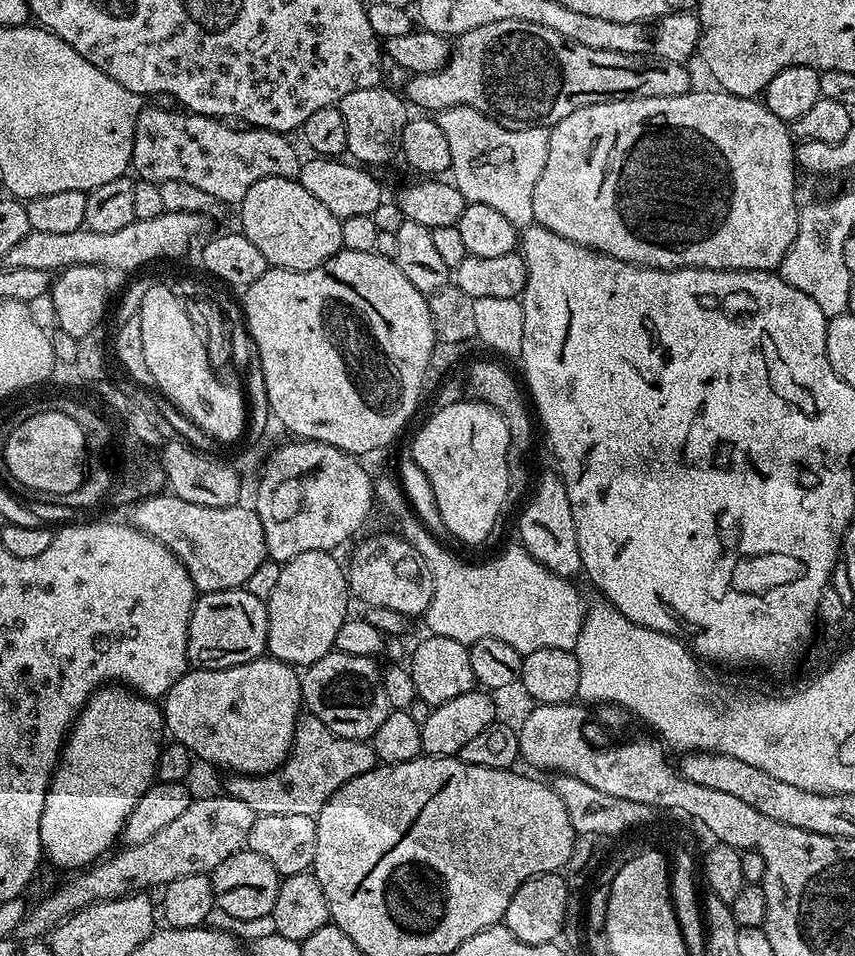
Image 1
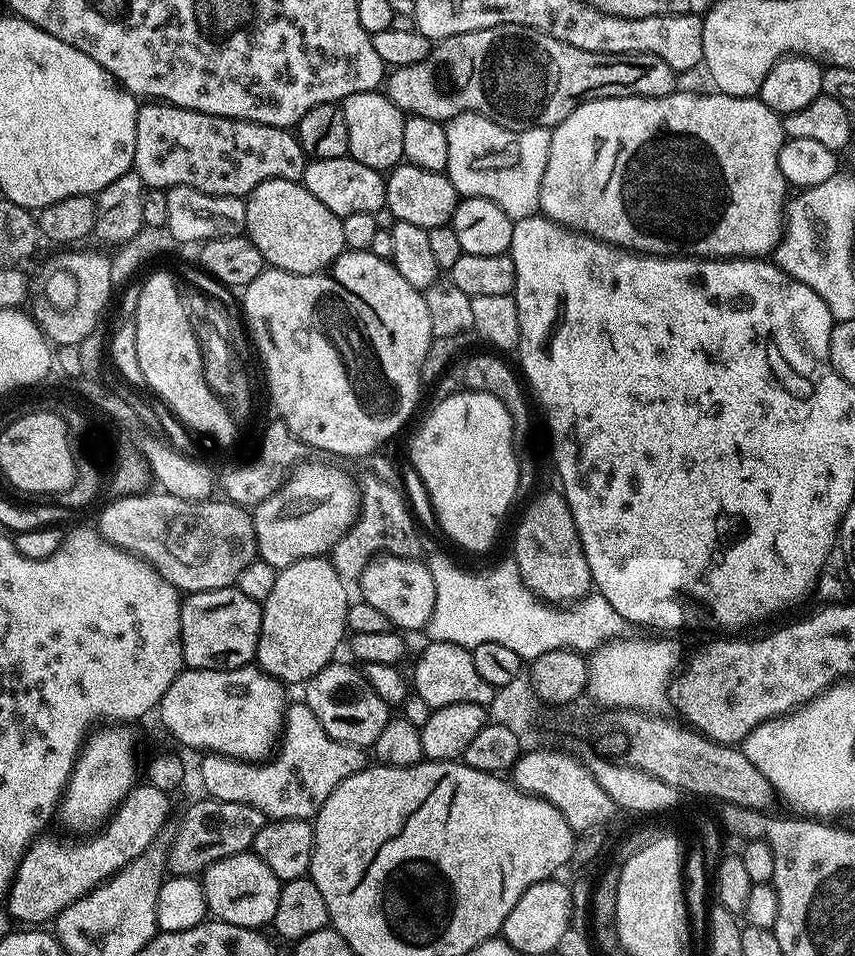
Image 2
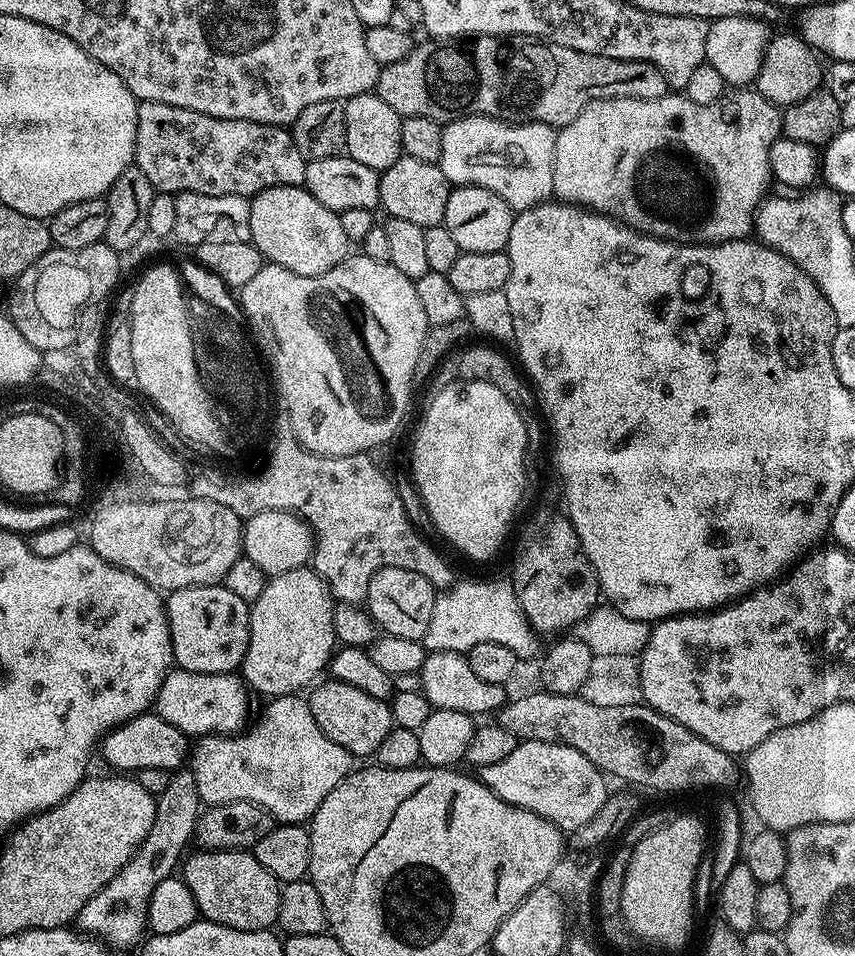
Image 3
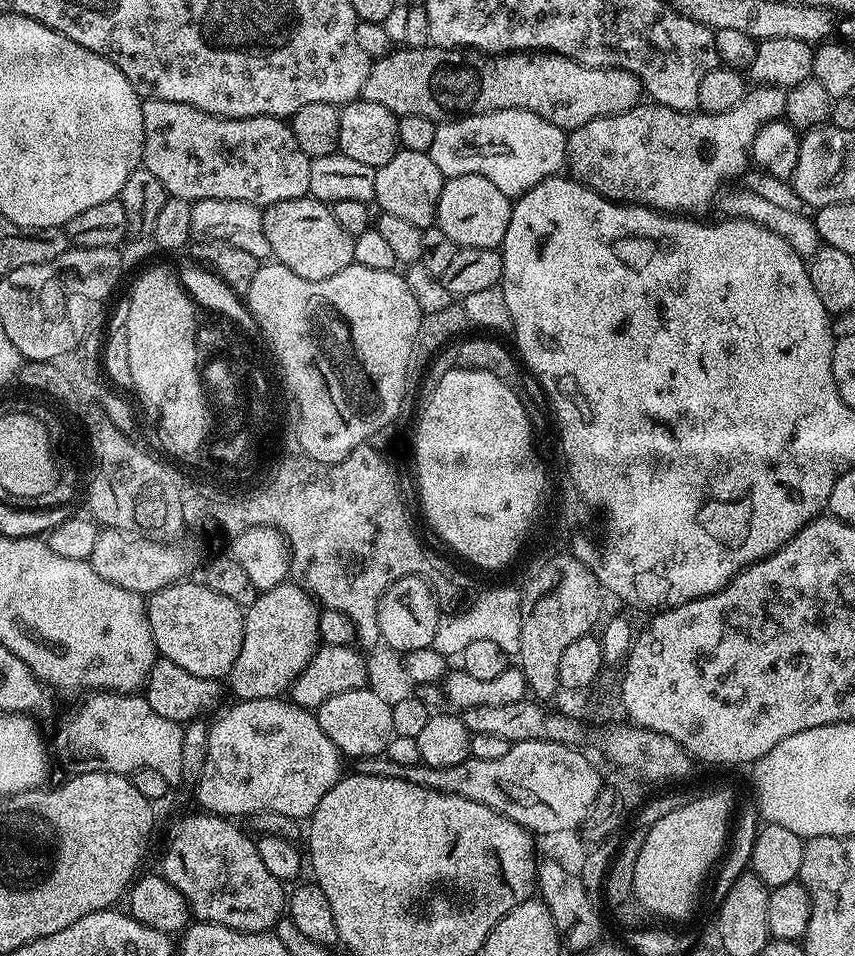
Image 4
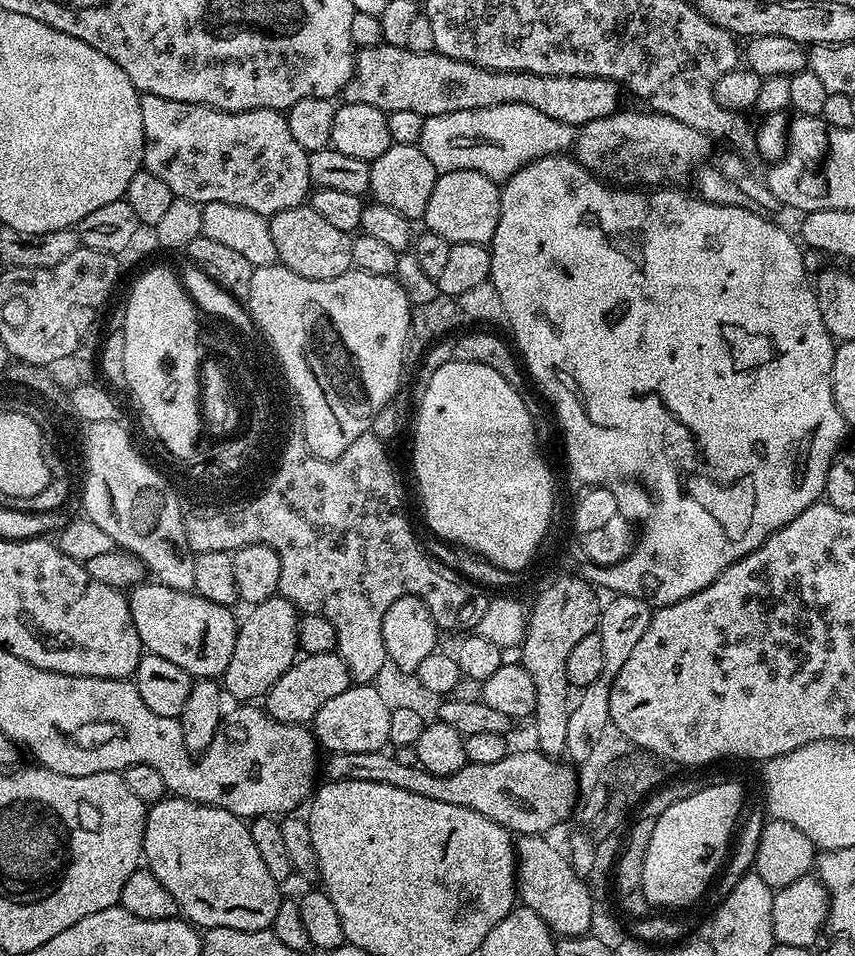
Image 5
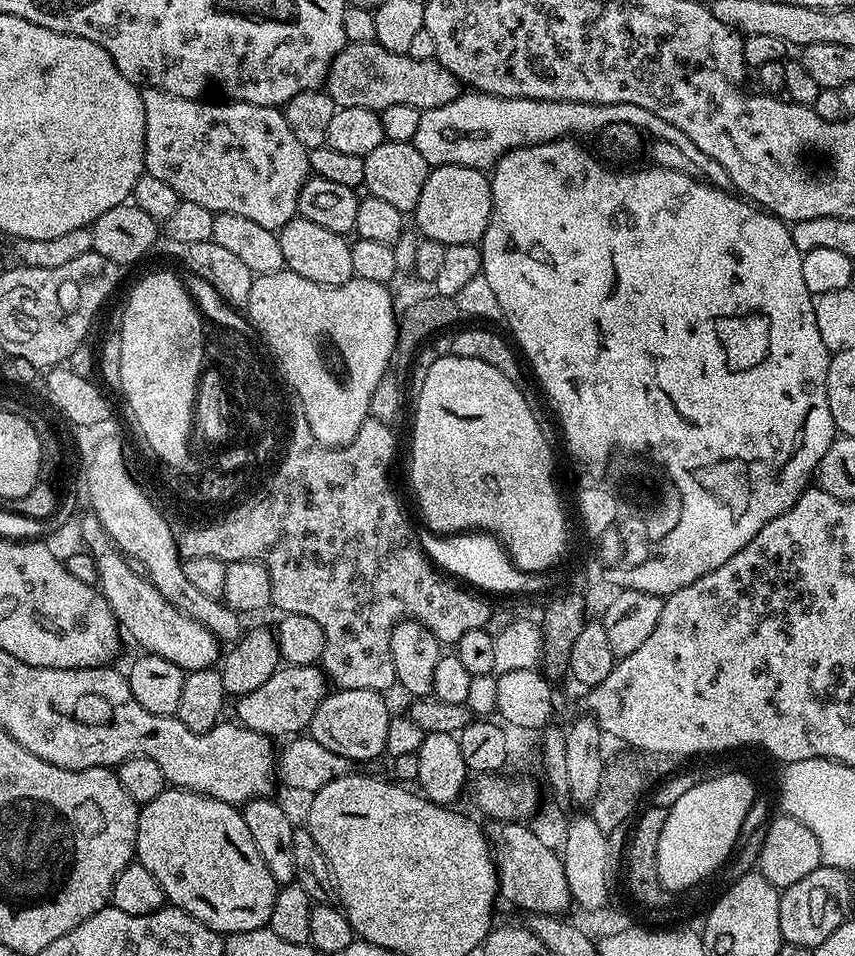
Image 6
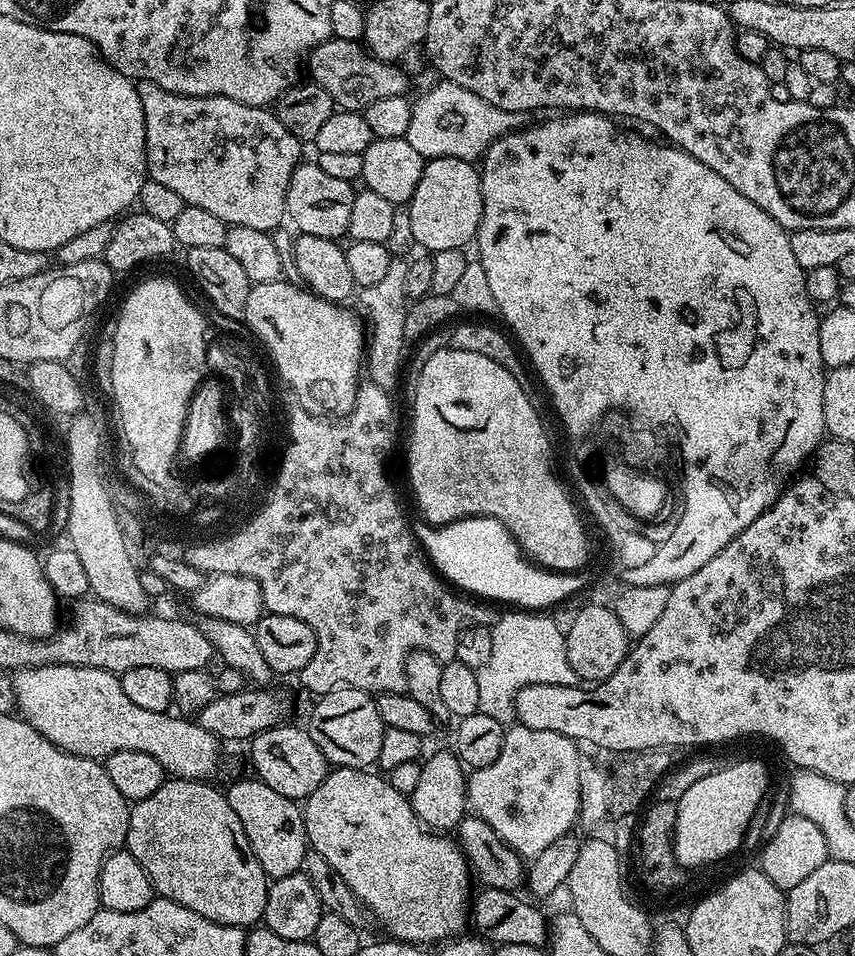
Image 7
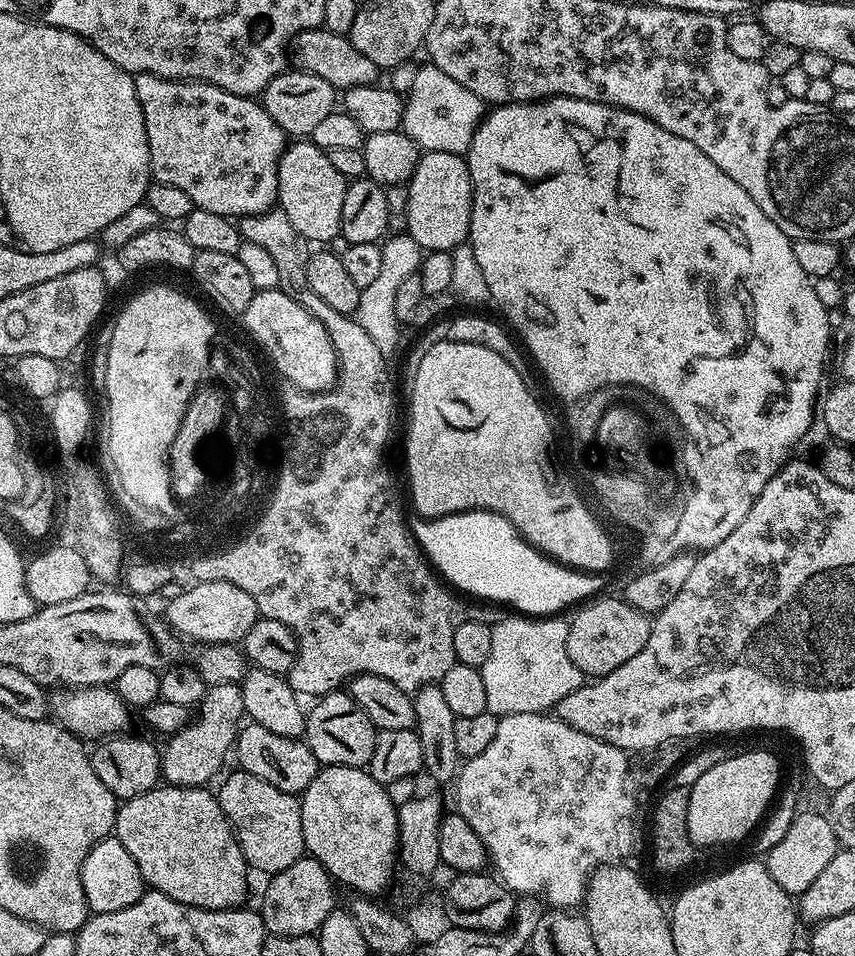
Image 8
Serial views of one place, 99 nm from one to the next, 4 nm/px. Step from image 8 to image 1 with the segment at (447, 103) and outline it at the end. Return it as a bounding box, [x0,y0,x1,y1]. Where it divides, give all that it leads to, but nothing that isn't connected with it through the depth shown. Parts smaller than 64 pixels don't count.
[434,106,549,230]

